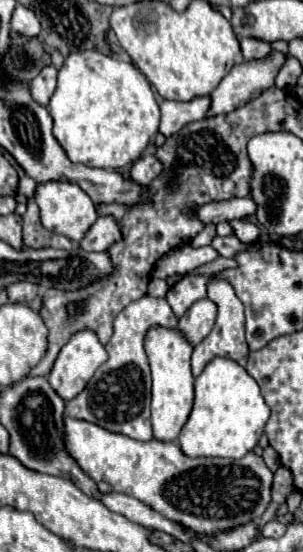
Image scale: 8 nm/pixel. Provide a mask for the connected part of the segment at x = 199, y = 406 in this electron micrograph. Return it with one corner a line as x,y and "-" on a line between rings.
212,359
196,377
194,407
178,441
188,457
232,457
240,459
258,445
270,407
266,405
258,383
232,359

